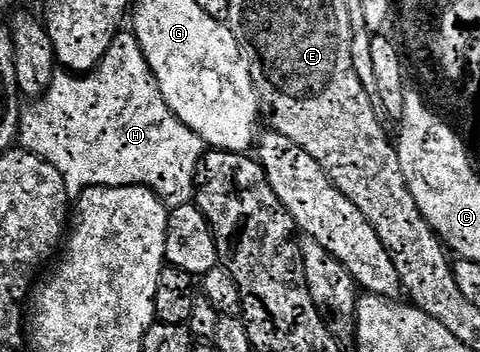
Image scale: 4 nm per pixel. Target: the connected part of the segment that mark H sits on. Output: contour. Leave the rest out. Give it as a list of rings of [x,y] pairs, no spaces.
[[[131,31],[117,32],[116,37],[110,43],[106,55],[102,58],[99,65],[91,73],[83,75],[73,75],[67,71],[60,71],[52,78],[48,84],[48,90],[44,92],[43,97],[33,100],[32,105],[23,110],[20,114],[20,128],[18,130],[18,145],[21,149],[40,157],[46,163],[50,163],[58,171],[58,175],[64,180],[64,185],[68,188],[69,194],[79,195],[86,189],[94,187],[118,187],[119,185],[143,185],[145,189],[151,189],[156,196],[164,202],[169,210],[178,208],[180,205],[187,205],[194,197],[194,178],[196,176],[196,167],[200,158],[206,152],[204,140],[198,135],[194,135],[185,127],[180,120],[166,107],[164,100],[156,90],[156,81],[152,78],[144,52],[136,39],[135,33]]]

